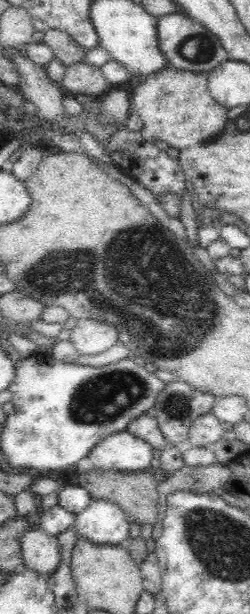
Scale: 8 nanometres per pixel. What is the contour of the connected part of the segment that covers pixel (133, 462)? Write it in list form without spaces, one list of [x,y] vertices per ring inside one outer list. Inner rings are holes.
[[[128,431],[100,440],[89,452],[94,468],[109,471],[146,471],[155,467],[152,446]]]

